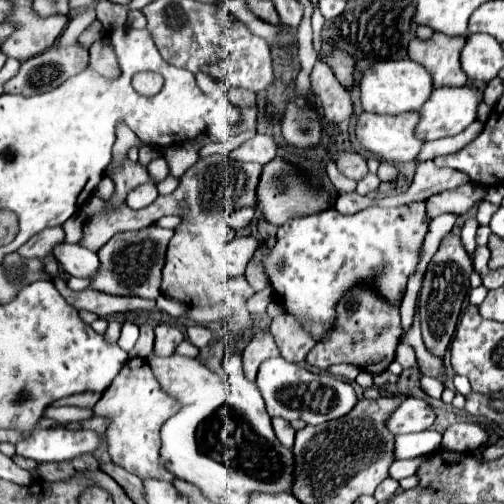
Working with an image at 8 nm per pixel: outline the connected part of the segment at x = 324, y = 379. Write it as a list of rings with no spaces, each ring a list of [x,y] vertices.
[[[282,356],[264,360],[260,364],[256,384],[266,402],[268,414],[280,416],[288,422],[302,418],[306,424],[322,424],[348,414],[356,404],[356,392],[346,380],[340,380],[332,374],[314,374],[298,364],[284,360]]]

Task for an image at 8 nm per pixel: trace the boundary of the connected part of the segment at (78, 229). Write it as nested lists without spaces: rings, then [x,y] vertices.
[[[80,210],[76,212],[72,218],[68,218],[64,224],[62,224],[62,230],[64,230],[64,240],[68,244],[78,244],[78,240],[82,238],[82,226],[86,222],[86,214]]]

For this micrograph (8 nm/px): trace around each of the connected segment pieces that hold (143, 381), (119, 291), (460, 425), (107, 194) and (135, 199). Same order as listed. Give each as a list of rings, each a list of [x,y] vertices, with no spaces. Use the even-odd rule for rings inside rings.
[[[132,358],[124,364],[124,368],[116,374],[108,390],[104,390],[102,398],[92,406],[94,416],[106,416],[110,420],[104,442],[106,452],[110,454],[112,462],[122,466],[124,470],[136,474],[138,478],[158,478],[158,480],[172,480],[172,474],[164,470],[158,462],[158,448],[160,448],[160,426],[180,410],[180,402],[164,394],[148,366],[142,358]]]
[[[156,224],[136,230],[136,232],[116,234],[98,250],[100,266],[90,280],[90,286],[104,294],[140,296],[140,298],[156,300],[160,296],[162,268],[166,262],[166,250],[172,236],[174,236],[174,230],[166,230]]]
[[[472,420],[466,422],[454,422],[448,426],[442,438],[444,450],[484,450],[490,444],[488,430]]]
[[[104,176],[102,180],[100,180],[100,184],[96,186],[96,196],[102,200],[104,198],[104,202],[108,202],[110,198],[112,198],[112,194],[114,194],[114,186],[112,186],[114,182],[108,178],[108,176]]]
[[[144,184],[144,186],[138,186],[136,190],[132,190],[128,196],[126,196],[126,204],[134,210],[138,208],[146,208],[150,206],[154,200],[158,198],[158,190],[154,184]]]

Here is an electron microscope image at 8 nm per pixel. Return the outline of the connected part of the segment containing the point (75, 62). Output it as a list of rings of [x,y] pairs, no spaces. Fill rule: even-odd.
[[[80,44],[58,48],[52,46],[46,52],[26,60],[20,72],[4,84],[4,92],[20,94],[20,96],[34,96],[38,92],[48,92],[70,76],[82,72],[88,66],[88,50]]]

